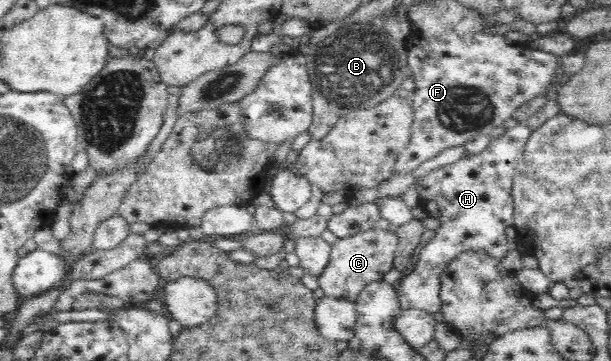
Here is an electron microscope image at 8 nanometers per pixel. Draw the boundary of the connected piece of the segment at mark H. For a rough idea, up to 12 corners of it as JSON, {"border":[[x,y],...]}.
{"border":[[533,131],[418,177],[440,220],[395,289],[401,308],[441,311],[443,269],[466,250],[501,260],[517,241],[511,189]]}

